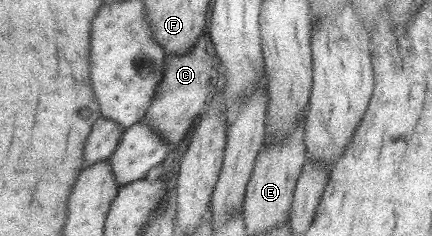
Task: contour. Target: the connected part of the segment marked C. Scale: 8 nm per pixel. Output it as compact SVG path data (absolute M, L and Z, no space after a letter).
M202 39L184 54L167 54L164 56L164 76L157 85L155 100L145 113L143 122L149 124L168 145L179 143L191 125L197 119L197 113L205 107L207 93L209 93L209 73L212 71L208 64L209 55Z

